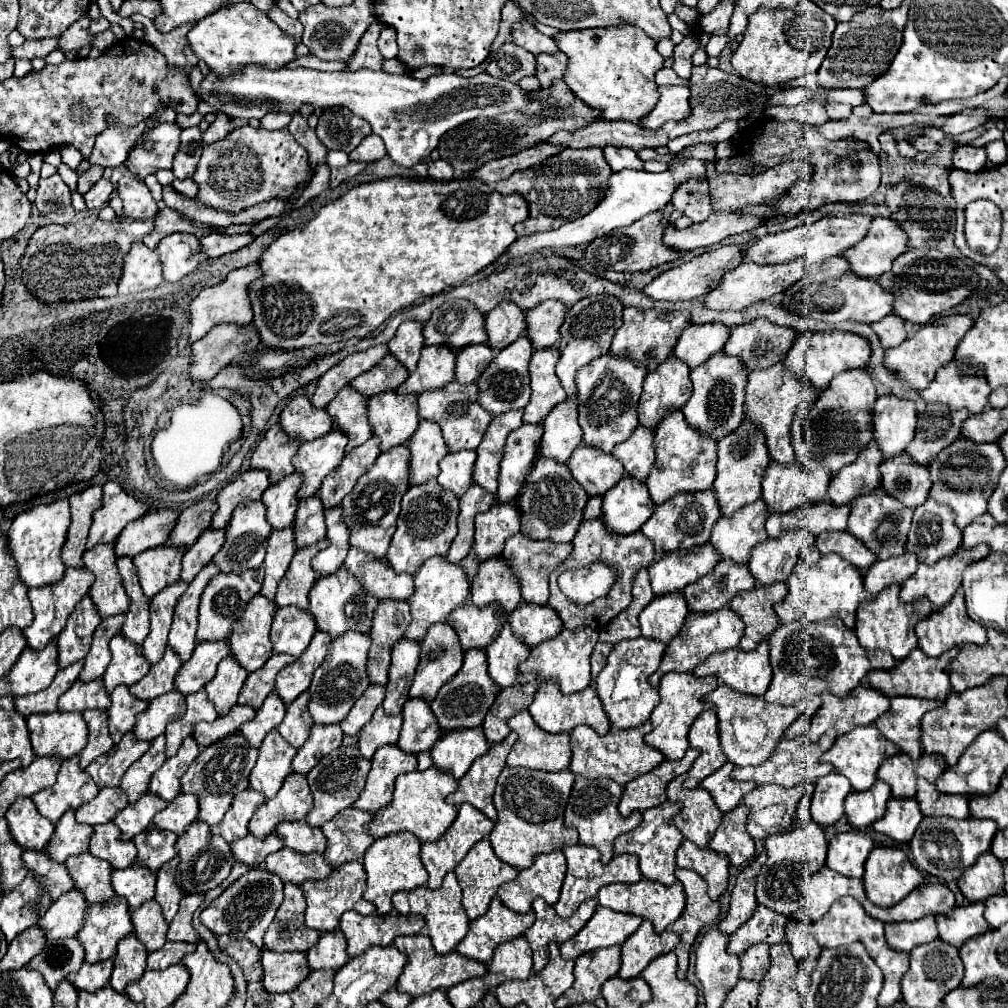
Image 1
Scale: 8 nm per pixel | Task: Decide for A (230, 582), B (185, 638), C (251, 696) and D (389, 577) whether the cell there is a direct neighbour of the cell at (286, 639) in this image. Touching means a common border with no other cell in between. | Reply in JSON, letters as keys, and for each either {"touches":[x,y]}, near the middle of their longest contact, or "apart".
{"A":"apart","B":"apart","C":{"touches":[285,653]},"D":"apart"}

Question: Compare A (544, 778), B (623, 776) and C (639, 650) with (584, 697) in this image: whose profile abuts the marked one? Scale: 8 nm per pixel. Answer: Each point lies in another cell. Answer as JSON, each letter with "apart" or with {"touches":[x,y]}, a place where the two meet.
{"A":"apart","B":{"touches":[592,729]},"C":{"touches":[603,707]}}

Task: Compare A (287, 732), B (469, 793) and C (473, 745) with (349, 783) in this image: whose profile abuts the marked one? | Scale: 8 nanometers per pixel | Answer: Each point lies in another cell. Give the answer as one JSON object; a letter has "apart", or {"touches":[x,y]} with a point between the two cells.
{"A":"apart","B":"apart","C":"apart"}

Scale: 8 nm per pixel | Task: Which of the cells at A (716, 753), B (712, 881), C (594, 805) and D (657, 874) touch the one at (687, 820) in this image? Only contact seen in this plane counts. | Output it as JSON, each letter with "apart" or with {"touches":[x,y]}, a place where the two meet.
{"A":{"touches":[687,787]},"B":{"touches":[695,843]},"C":"apart","D":{"touches":[675,815]}}

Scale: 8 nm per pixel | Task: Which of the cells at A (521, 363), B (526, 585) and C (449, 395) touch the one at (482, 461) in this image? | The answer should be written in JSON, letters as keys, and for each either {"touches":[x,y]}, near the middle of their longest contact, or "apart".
{"A":{"touches":[508,411]},"B":"apart","C":{"touches":[484,433]}}

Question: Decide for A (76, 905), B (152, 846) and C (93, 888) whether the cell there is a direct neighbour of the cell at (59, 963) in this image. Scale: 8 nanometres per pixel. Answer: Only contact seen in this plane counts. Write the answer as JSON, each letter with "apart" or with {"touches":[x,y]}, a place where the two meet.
{"A":{"touches":[60,937]},"B":"apart","C":"apart"}

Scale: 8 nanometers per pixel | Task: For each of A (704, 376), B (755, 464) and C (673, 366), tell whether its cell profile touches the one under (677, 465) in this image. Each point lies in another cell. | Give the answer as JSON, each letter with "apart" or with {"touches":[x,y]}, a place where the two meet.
{"A":{"touches":[695,429]},"B":{"touches":[715,464]},"C":{"touches":[663,417]}}

